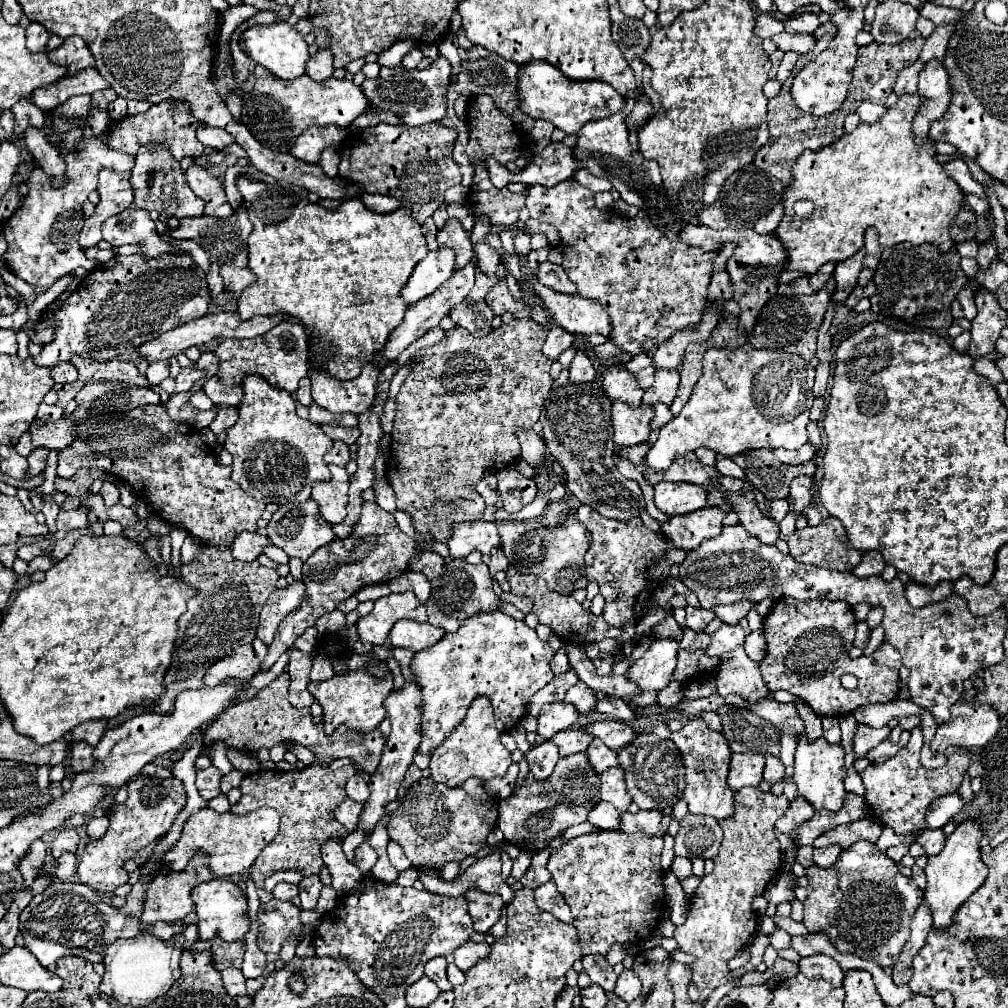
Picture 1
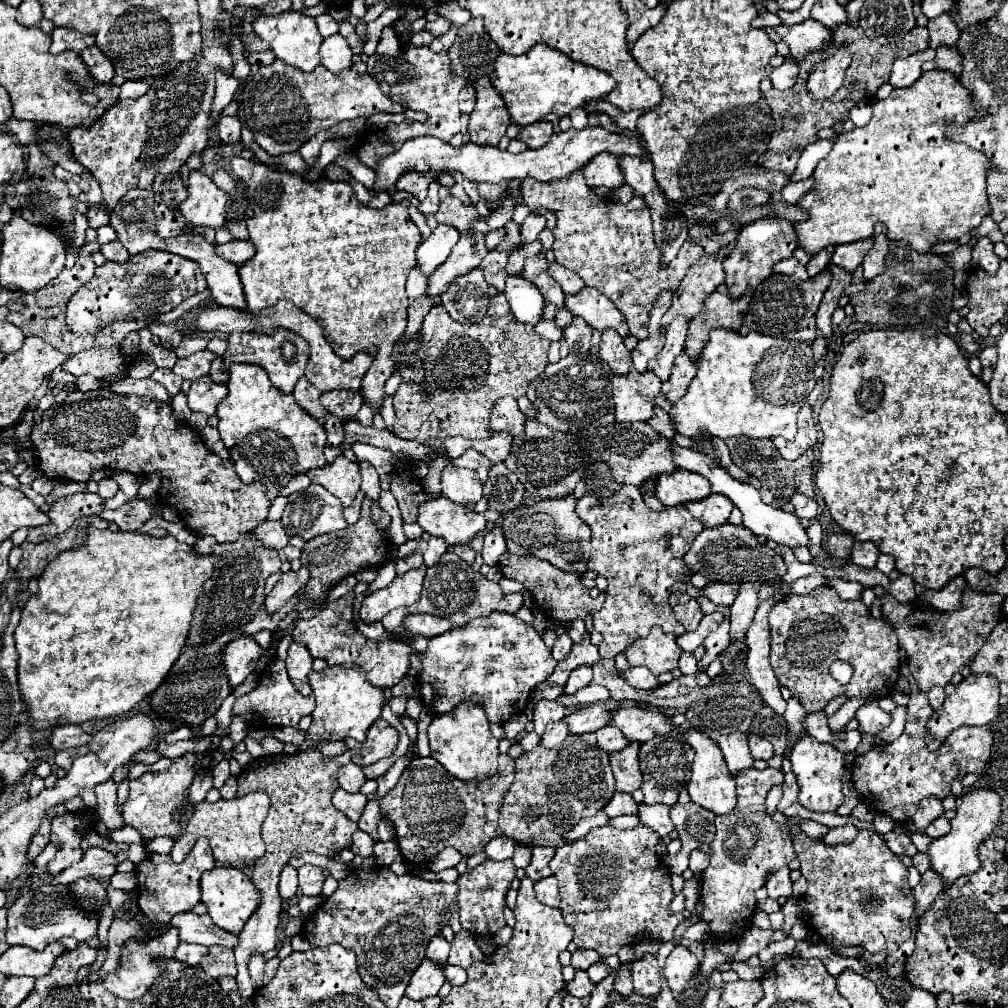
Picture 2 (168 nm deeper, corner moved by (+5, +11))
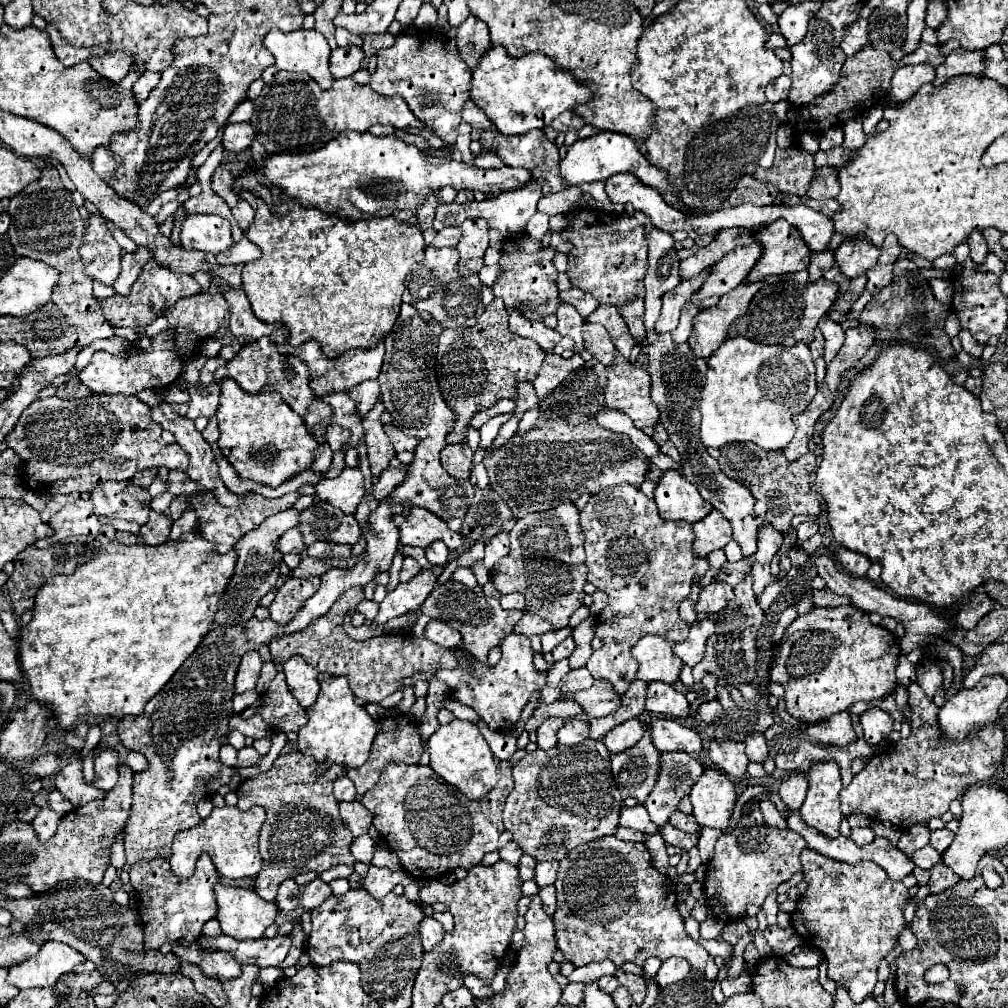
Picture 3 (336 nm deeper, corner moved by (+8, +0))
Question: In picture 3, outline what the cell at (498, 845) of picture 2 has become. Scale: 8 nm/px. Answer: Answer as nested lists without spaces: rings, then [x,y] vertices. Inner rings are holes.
[[[506,843],[502,849],[500,849],[500,859],[510,863],[510,865],[518,865],[518,859],[522,857],[522,849],[516,845],[516,843]]]

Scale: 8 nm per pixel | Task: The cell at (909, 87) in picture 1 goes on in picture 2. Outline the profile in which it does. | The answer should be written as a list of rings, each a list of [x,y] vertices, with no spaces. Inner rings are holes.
[[[927,48],[923,52],[915,52],[915,54],[907,56],[907,58],[897,60],[893,64],[893,72],[891,72],[889,84],[893,88],[907,88],[907,86],[911,86],[923,74],[923,70],[921,70],[923,62],[933,60],[933,58],[935,58],[935,50],[933,48]]]

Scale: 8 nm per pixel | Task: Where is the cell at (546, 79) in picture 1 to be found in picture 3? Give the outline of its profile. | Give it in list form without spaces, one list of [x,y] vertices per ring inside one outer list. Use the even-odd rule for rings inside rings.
[[[490,47],[472,71],[470,97],[502,135],[522,135],[530,129],[544,129],[560,113],[594,99],[594,85],[578,81],[572,71],[562,71],[544,53],[508,57],[504,47]]]

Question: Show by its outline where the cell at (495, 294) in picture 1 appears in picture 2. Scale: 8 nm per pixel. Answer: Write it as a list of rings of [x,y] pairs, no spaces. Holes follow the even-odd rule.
[[[507,276],[505,296],[517,322],[535,326],[543,320],[543,296],[529,280],[521,276]]]

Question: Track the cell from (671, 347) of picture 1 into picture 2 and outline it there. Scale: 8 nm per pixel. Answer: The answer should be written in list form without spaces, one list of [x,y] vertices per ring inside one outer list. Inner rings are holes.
[[[709,254],[709,256],[699,258],[699,262],[691,266],[687,276],[679,284],[677,292],[673,294],[673,302],[661,320],[663,326],[669,326],[673,318],[679,314],[693,318],[695,314],[703,310],[705,298],[711,292],[715,292],[715,288],[725,280],[723,260],[725,256]]]

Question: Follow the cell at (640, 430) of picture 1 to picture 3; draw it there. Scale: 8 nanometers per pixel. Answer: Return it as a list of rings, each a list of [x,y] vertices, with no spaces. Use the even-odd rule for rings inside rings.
[[[616,353],[608,369],[608,383],[604,389],[606,405],[628,415],[638,429],[658,423],[658,409],[650,399],[650,377],[644,369],[632,365]]]

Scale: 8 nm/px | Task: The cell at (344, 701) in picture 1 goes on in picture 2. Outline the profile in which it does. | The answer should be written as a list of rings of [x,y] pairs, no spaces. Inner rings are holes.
[[[355,664],[329,666],[323,672],[311,672],[309,682],[311,682],[317,706],[311,712],[313,722],[307,730],[305,742],[319,744],[319,742],[345,740],[345,738],[355,738],[357,742],[365,742],[369,726],[377,718],[381,718],[381,706],[385,698],[383,698],[383,690],[367,682],[363,668]]]

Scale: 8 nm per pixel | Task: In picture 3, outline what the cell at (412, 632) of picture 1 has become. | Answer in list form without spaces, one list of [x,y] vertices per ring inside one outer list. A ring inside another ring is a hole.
[[[430,621],[424,629],[424,637],[430,639],[432,643],[436,643],[436,645],[444,645],[444,647],[450,647],[450,649],[460,647],[460,641],[462,641],[460,633],[450,629],[442,621]]]

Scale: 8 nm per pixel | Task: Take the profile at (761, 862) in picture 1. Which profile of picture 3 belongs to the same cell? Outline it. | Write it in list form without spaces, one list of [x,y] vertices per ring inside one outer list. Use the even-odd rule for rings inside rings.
[[[754,801],[752,811],[740,817],[734,831],[718,837],[714,857],[706,863],[704,888],[714,917],[730,923],[736,917],[744,919],[748,905],[760,907],[770,891],[788,881],[794,873],[802,871],[798,857],[804,847],[806,843],[798,833],[770,827],[760,813],[758,801]]]

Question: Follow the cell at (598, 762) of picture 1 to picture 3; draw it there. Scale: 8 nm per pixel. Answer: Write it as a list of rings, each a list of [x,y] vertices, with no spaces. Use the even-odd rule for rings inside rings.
[[[630,719],[630,721],[618,725],[616,729],[608,731],[602,741],[604,741],[604,745],[608,747],[610,753],[622,753],[624,749],[628,749],[630,745],[634,747],[642,739],[644,729],[646,729],[646,725],[642,721]]]

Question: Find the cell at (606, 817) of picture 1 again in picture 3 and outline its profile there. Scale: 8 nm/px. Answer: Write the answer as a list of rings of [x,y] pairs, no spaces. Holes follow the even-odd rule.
[[[642,805],[622,807],[618,823],[622,827],[630,827],[630,829],[636,829],[636,831],[642,831],[642,833],[656,833],[656,825],[650,821],[648,811]]]

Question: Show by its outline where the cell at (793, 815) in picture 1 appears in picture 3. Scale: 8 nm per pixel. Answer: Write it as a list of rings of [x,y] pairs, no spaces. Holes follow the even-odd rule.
[[[798,773],[798,775],[792,775],[790,779],[786,779],[780,785],[780,791],[778,793],[780,793],[784,805],[788,807],[788,811],[796,811],[796,809],[800,809],[800,803],[804,801],[806,791],[808,791],[806,777]]]

